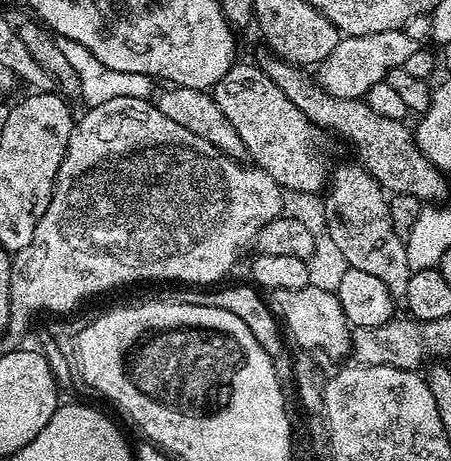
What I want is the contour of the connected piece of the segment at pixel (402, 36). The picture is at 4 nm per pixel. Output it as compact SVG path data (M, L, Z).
M402 29L377 31L376 34L342 37L329 58L320 64L317 79L327 93L346 100L362 99L373 87L386 79L389 70L401 68L419 47Z

